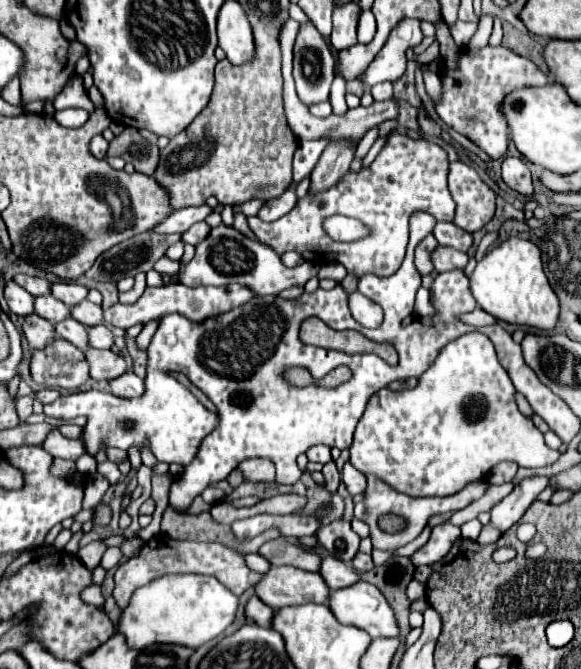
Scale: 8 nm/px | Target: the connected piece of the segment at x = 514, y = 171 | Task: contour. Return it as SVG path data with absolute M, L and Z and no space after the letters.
M504 157L502 179L510 189L514 189L514 191L518 191L522 195L532 195L530 169L520 157Z

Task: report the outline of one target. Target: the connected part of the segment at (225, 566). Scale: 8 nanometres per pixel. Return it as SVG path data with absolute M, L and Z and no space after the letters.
M156 535L152 537L140 551L138 557L132 557L124 563L120 563L120 569L116 571L116 605L124 611L128 607L128 601L132 597L132 593L162 577L162 575L170 575L170 573L204 573L204 575L214 575L216 579L220 579L230 591L234 591L236 595L242 595L246 589L254 587L262 575L256 571L246 569L246 561L244 561L244 553L226 547L222 543L202 543L202 541L190 541L190 539L168 539L164 535Z

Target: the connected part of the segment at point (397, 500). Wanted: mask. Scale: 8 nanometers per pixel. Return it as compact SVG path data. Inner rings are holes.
M368 475L368 487L366 487L366 493L364 493L364 499L360 503L356 503L354 507L354 515L358 519L366 519L366 523L370 525L370 537L372 537L372 545L376 549L398 549L410 541L414 541L422 529L426 527L428 519L436 513L454 513L454 511L460 511L464 507L468 507L472 501L480 499L486 491L488 491L490 483L488 481L474 481L470 485L466 485L460 493L456 495L450 495L450 497L410 497L410 495L402 495L398 491L394 491L392 487L388 487L386 483L378 481L376 477L370 477ZM386 513L394 513L394 515L400 515L406 519L406 527L398 533L386 533L380 529L378 525L378 519Z

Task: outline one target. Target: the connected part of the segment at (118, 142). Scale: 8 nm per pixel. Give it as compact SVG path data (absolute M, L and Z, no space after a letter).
M124 129L114 141L110 141L106 157L122 157L126 163L132 163L136 171L152 175L158 165L158 147L148 143L138 129Z

